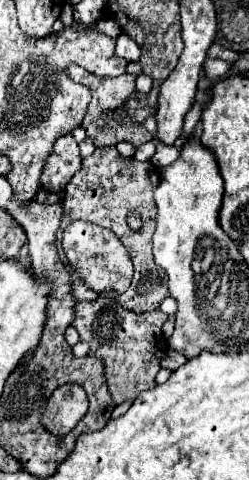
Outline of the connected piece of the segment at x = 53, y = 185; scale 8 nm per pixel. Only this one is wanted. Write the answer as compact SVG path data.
M72 135L60 137L54 143L52 153L44 161L44 169L42 169L42 177L40 177L42 187L48 191L54 191L54 193L62 193L64 187L68 185L68 181L72 179L72 175L78 171L80 161L82 161L82 157L80 157L76 139Z

